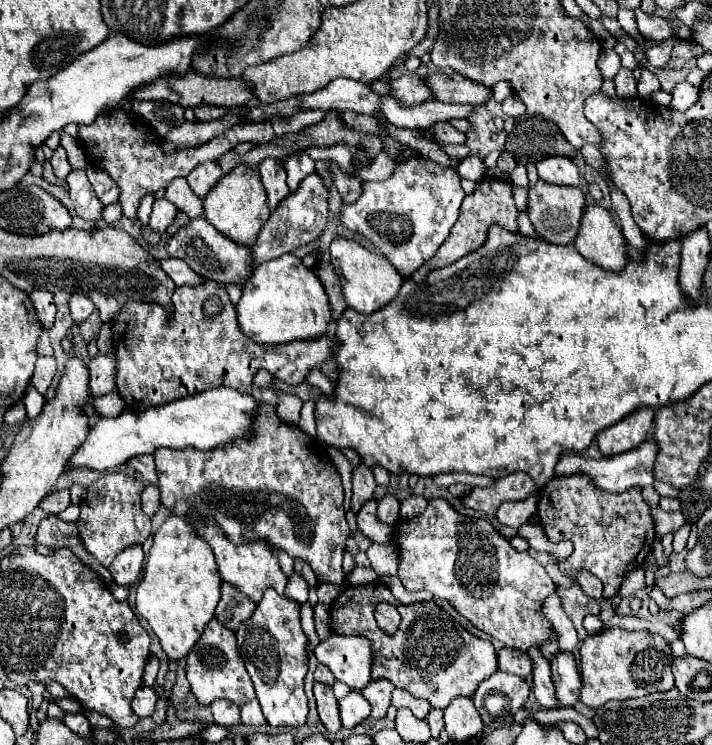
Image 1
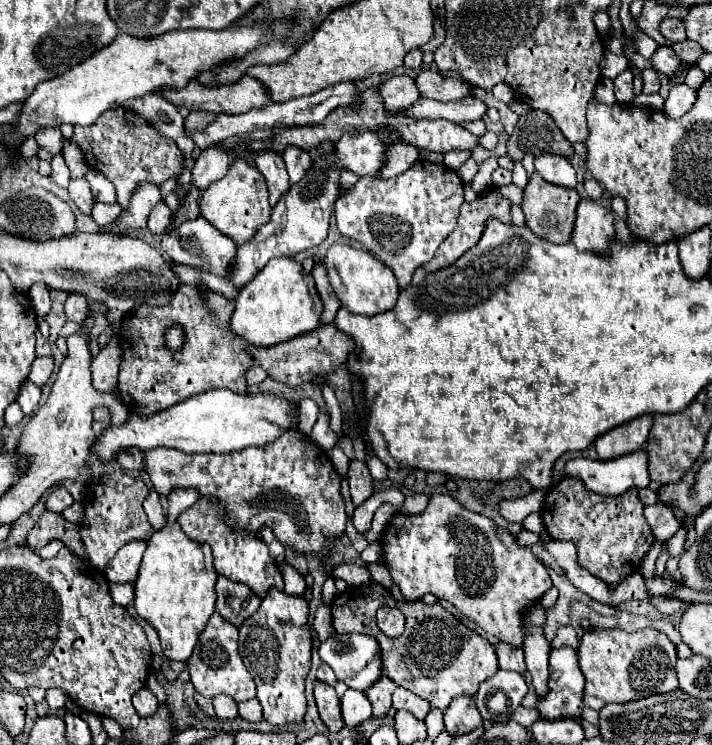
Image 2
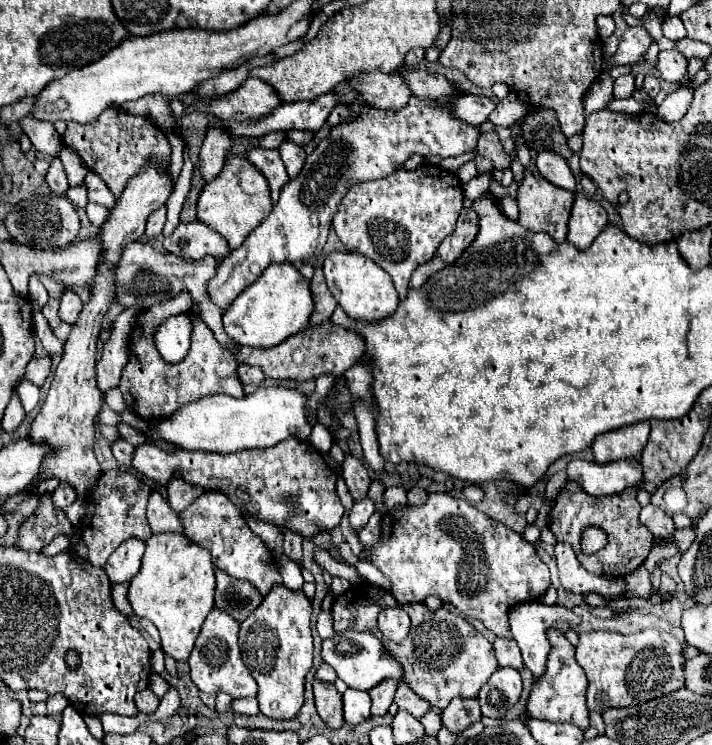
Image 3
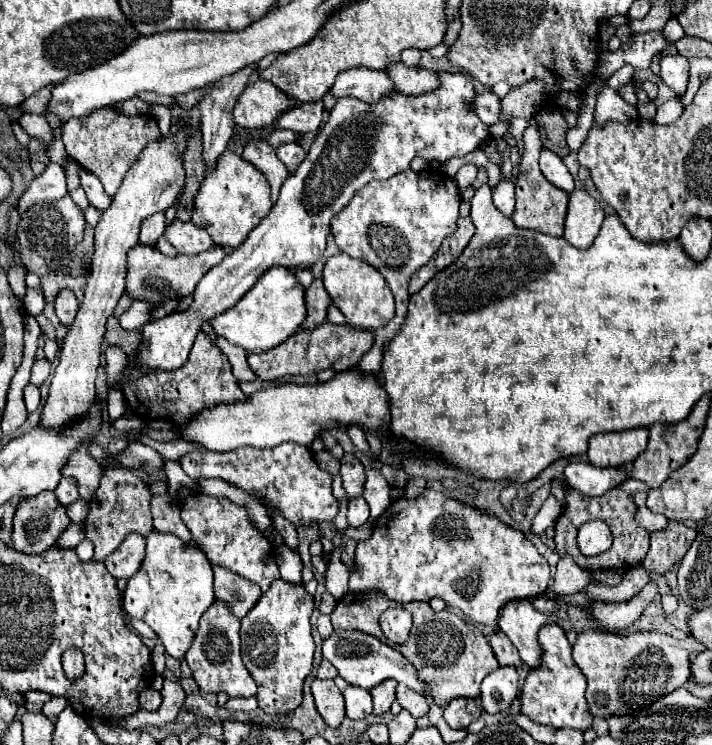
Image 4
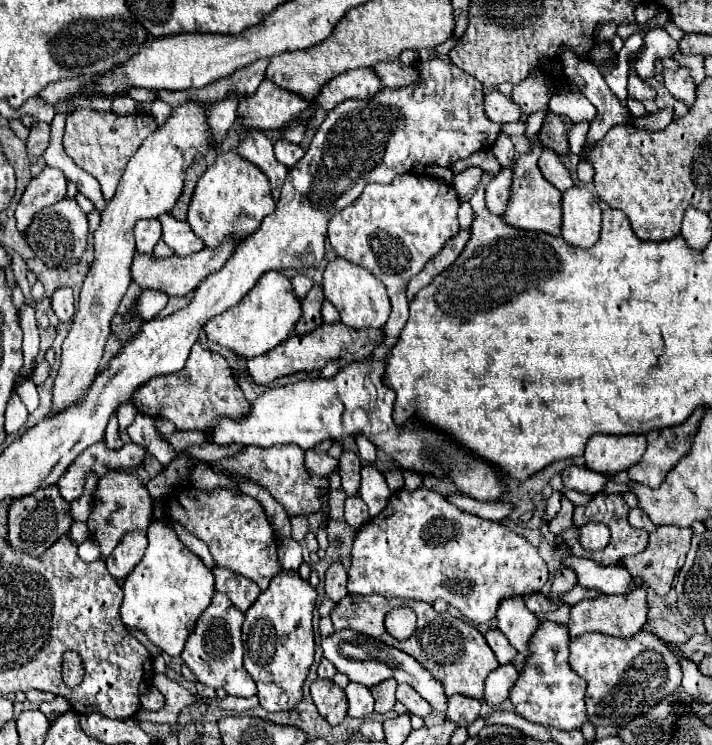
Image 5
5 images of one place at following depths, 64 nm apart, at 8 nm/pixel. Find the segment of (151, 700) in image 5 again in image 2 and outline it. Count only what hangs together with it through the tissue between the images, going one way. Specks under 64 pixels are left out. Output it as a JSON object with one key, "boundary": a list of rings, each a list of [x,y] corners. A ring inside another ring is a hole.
{"boundary":[[[142,688],[140,692],[136,692],[136,696],[132,698],[132,704],[134,704],[136,712],[142,718],[144,716],[152,716],[158,710],[158,700],[156,700],[156,696],[148,688]]]}

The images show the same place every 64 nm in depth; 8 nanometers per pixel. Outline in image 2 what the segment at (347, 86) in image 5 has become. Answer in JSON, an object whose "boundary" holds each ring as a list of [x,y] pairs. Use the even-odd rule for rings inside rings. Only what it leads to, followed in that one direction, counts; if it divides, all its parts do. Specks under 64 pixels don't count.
{"boundary":[[[394,76],[392,80],[386,80],[380,84],[380,94],[384,98],[386,110],[400,110],[410,104],[414,104],[420,98],[420,90],[416,88],[414,78],[410,76]]]}

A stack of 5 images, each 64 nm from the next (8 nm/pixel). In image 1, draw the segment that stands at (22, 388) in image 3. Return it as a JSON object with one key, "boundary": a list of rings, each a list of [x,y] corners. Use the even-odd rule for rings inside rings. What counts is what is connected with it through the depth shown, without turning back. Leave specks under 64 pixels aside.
{"boundary":[[[28,386],[28,392],[26,392],[26,398],[24,398],[22,402],[24,402],[26,410],[28,410],[28,418],[36,418],[36,416],[42,412],[44,404],[46,404],[44,396],[42,396],[38,390],[30,388],[30,386]]]}

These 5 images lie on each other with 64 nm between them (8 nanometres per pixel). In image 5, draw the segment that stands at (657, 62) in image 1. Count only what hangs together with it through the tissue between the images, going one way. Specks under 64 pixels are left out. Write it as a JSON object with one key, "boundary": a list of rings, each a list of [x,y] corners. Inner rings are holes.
{"boundary":[[[680,66],[678,70],[664,68],[662,76],[664,76],[664,86],[668,88],[668,92],[676,100],[682,100],[688,106],[694,104],[694,100],[696,100],[696,84],[694,84],[688,68],[684,68],[684,66]]]}

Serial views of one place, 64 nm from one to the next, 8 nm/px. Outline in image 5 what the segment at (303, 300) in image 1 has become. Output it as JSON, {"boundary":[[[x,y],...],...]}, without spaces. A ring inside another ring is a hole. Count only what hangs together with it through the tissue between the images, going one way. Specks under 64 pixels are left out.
{"boundary":[[[268,272],[268,276],[262,276],[256,282],[256,288],[252,288],[252,292],[248,292],[248,296],[244,296],[238,306],[212,318],[204,326],[204,330],[210,340],[226,346],[236,354],[252,358],[284,342],[294,332],[294,326],[300,320],[300,316],[302,306],[292,290],[290,278],[286,278],[282,272]]]}

